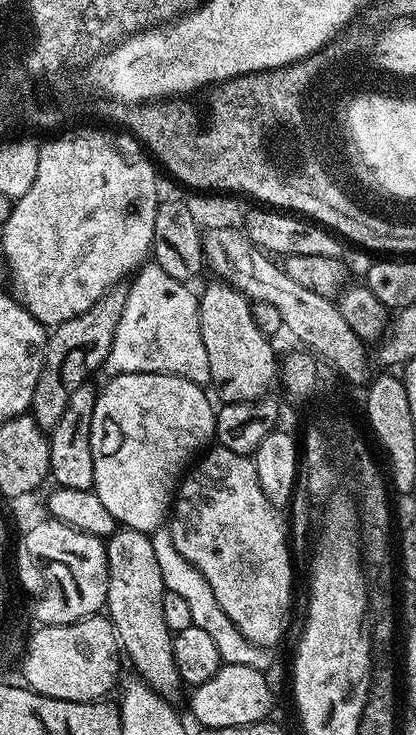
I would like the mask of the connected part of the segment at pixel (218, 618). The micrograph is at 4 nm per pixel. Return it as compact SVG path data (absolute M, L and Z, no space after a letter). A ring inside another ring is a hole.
M161 526L151 533L152 545L154 546L154 558L158 558L158 570L162 574L162 582L165 589L174 594L179 594L181 598L186 598L186 606L190 608L190 618L193 625L202 630L206 630L206 634L210 634L210 638L214 638L214 646L218 646L218 654L224 664L237 664L238 666L250 666L251 668L267 669L269 649L262 644L250 642L242 635L241 632L230 622L230 618L226 618L226 614L222 610L222 606L218 606L218 598L214 598L214 590L210 590L210 584L206 582L206 578L202 578L201 574L192 564L186 562L178 550L174 550L174 542L170 538L167 527Z

